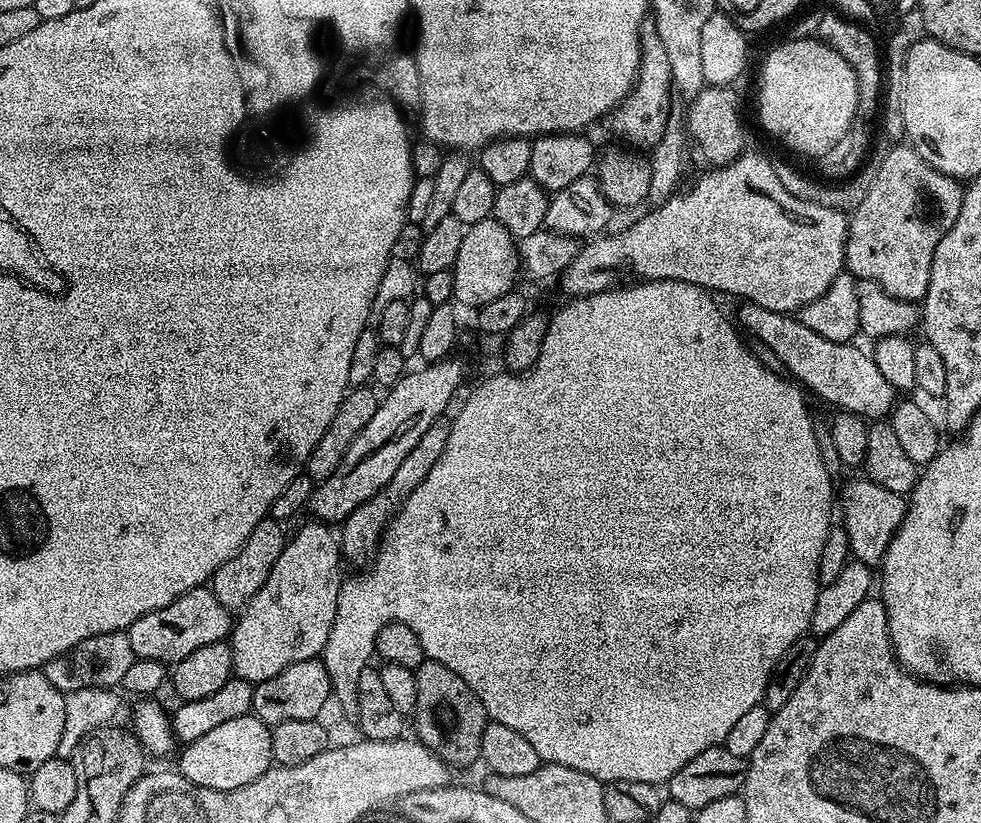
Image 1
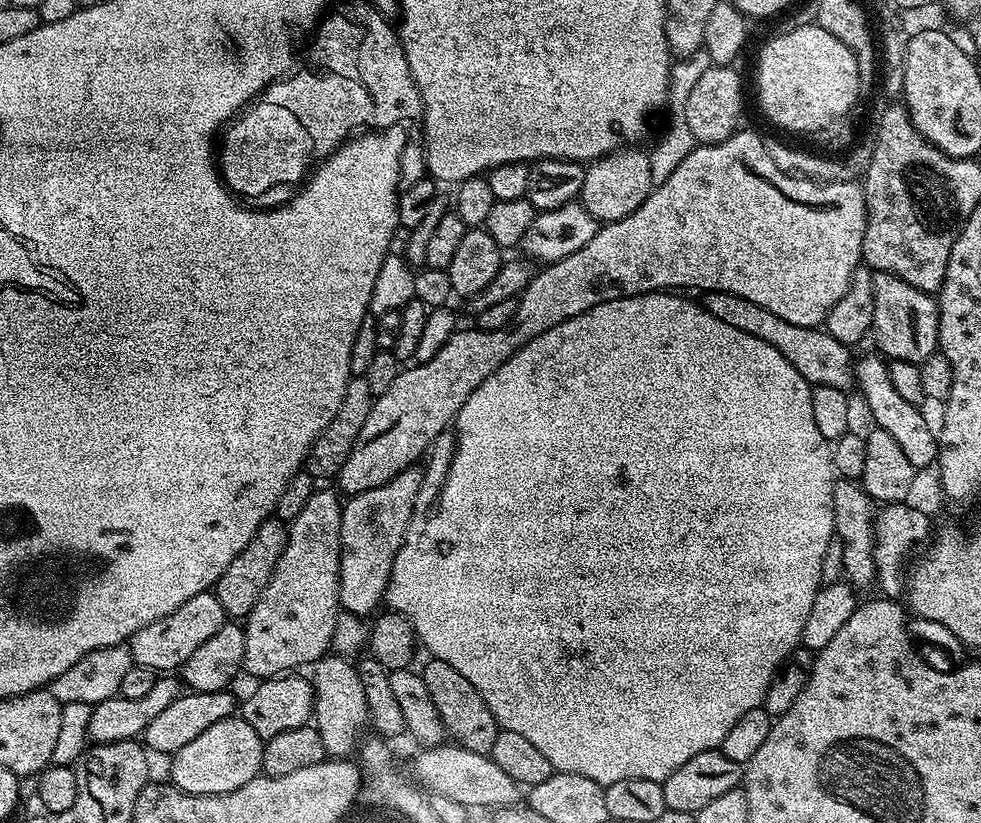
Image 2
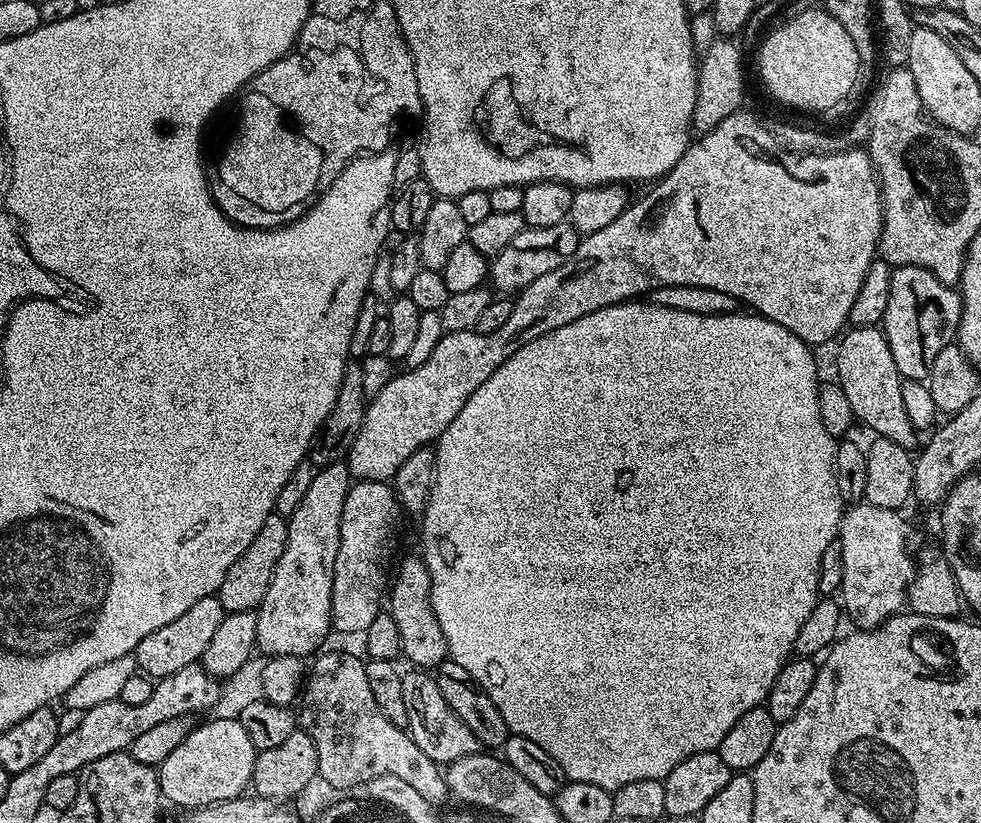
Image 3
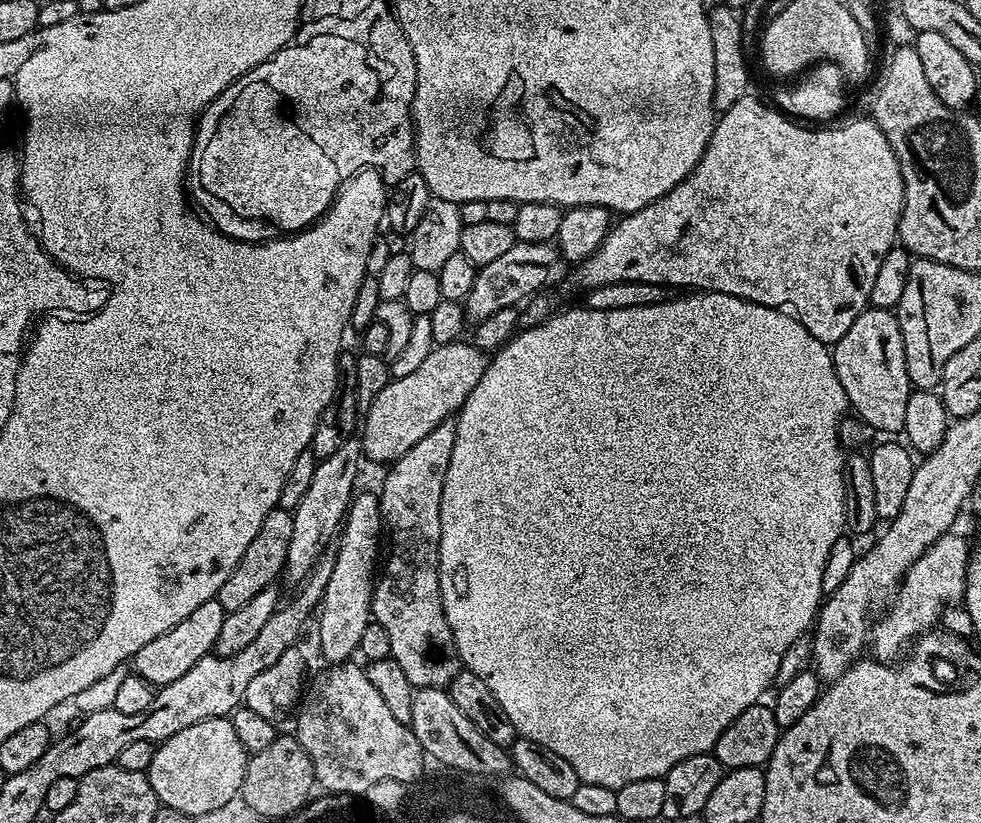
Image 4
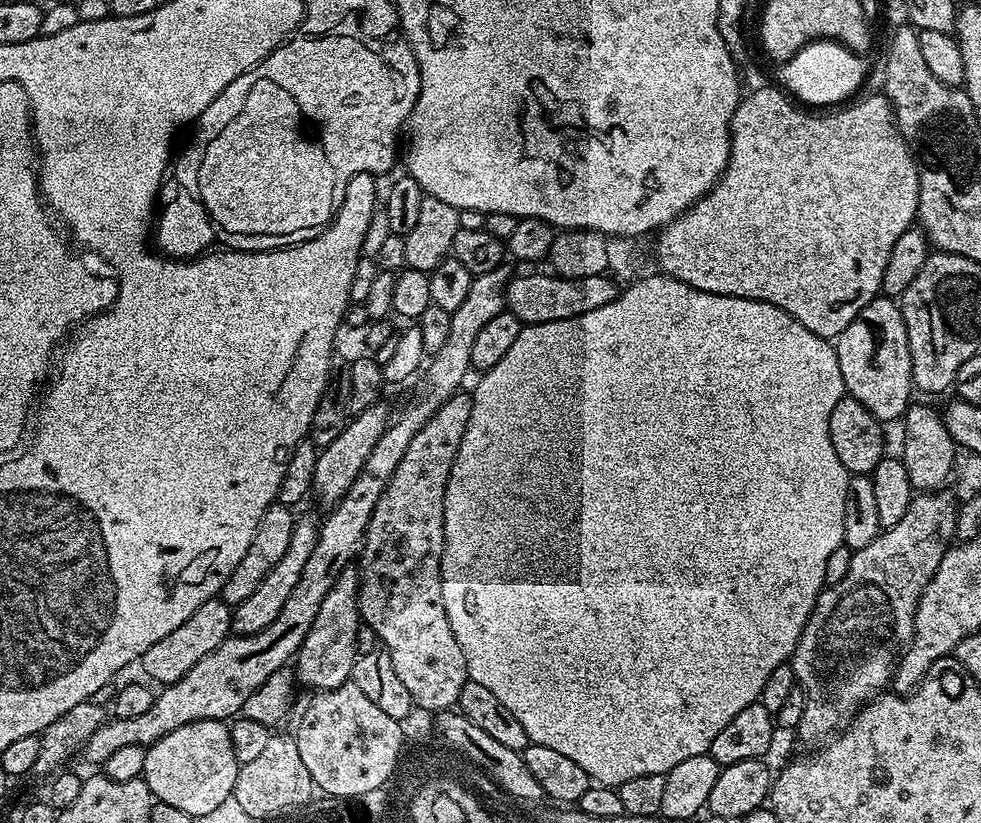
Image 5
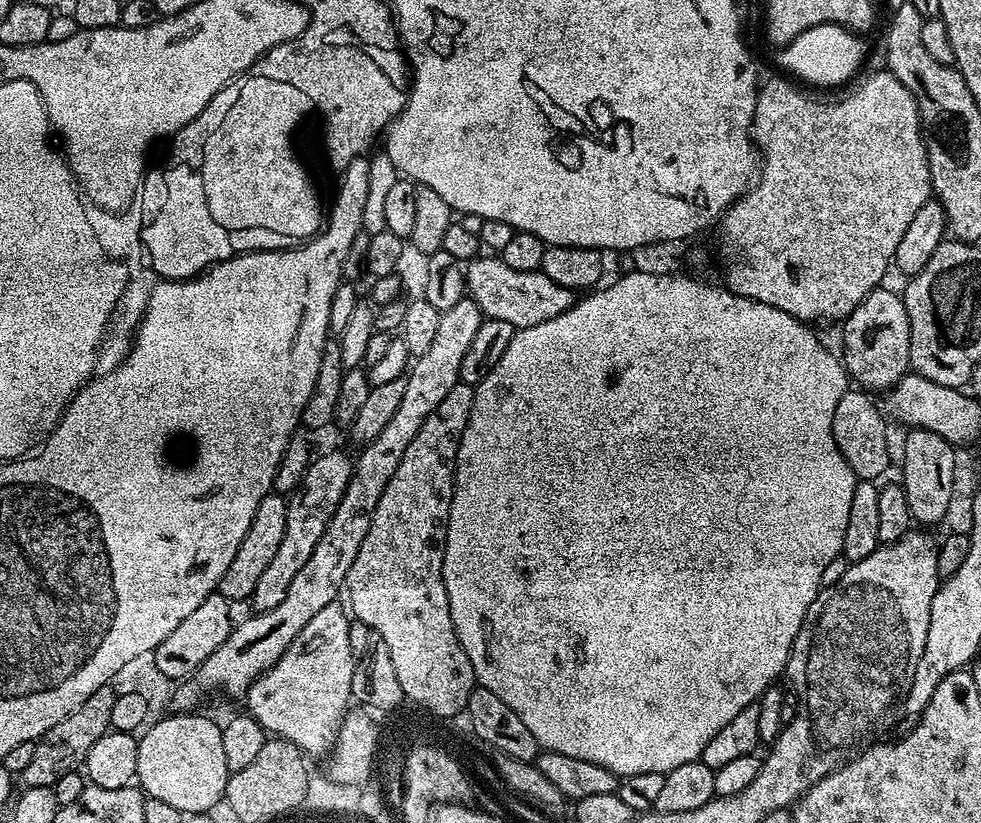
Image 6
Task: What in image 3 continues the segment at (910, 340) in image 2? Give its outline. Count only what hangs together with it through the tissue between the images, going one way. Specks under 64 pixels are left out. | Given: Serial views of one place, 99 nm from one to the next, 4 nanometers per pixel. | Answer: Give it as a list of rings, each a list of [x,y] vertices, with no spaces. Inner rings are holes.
[[[922,266],[893,267],[890,278],[890,302],[886,302],[886,314],[882,321],[882,331],[894,354],[894,366],[898,366],[904,380],[927,381],[934,358],[947,344],[956,339],[960,325],[960,293],[951,284],[943,284],[928,268]]]

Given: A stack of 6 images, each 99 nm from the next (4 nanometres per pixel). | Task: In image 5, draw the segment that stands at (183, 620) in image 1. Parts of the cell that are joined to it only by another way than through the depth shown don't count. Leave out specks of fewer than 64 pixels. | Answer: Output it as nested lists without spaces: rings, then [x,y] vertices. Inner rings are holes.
[[[219,598],[202,602],[202,606],[198,606],[198,610],[194,610],[194,614],[186,618],[186,622],[182,622],[182,626],[170,630],[166,638],[154,642],[154,646],[146,650],[142,658],[143,675],[149,681],[157,680],[157,685],[160,686],[178,682],[178,678],[190,674],[190,670],[194,670],[194,666],[198,666],[198,662],[202,662],[206,654],[218,650],[218,646],[222,646],[222,642],[228,639],[231,632],[232,608]]]

